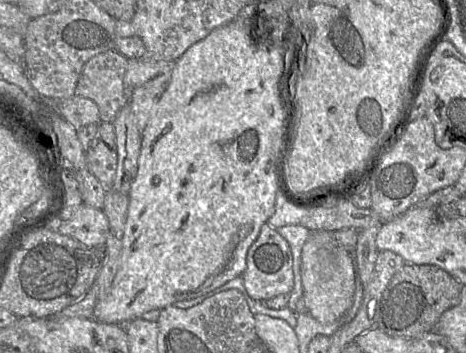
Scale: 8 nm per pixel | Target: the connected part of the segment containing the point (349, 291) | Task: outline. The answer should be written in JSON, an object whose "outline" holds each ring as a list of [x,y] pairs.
{"outline":[[[311,231],[303,245],[300,274],[306,311],[322,324],[339,320],[353,303],[356,265],[352,255],[335,239],[335,231]]]}

